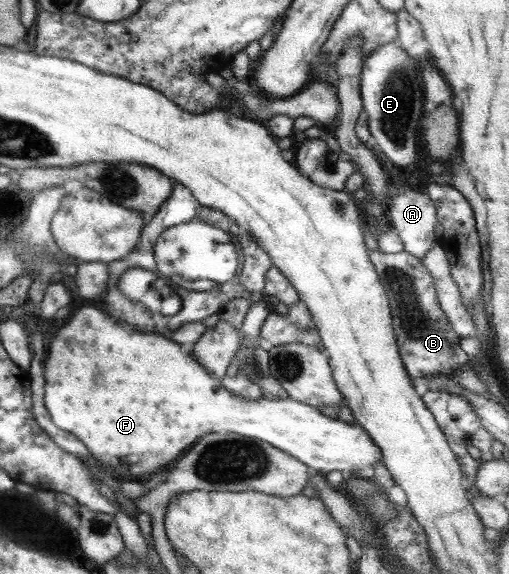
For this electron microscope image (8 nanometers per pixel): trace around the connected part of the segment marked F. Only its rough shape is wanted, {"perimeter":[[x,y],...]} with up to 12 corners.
{"perimeter":[[92,306],[48,344],[44,406],[106,466],[200,436],[366,474],[358,424],[242,400],[160,333]]}

